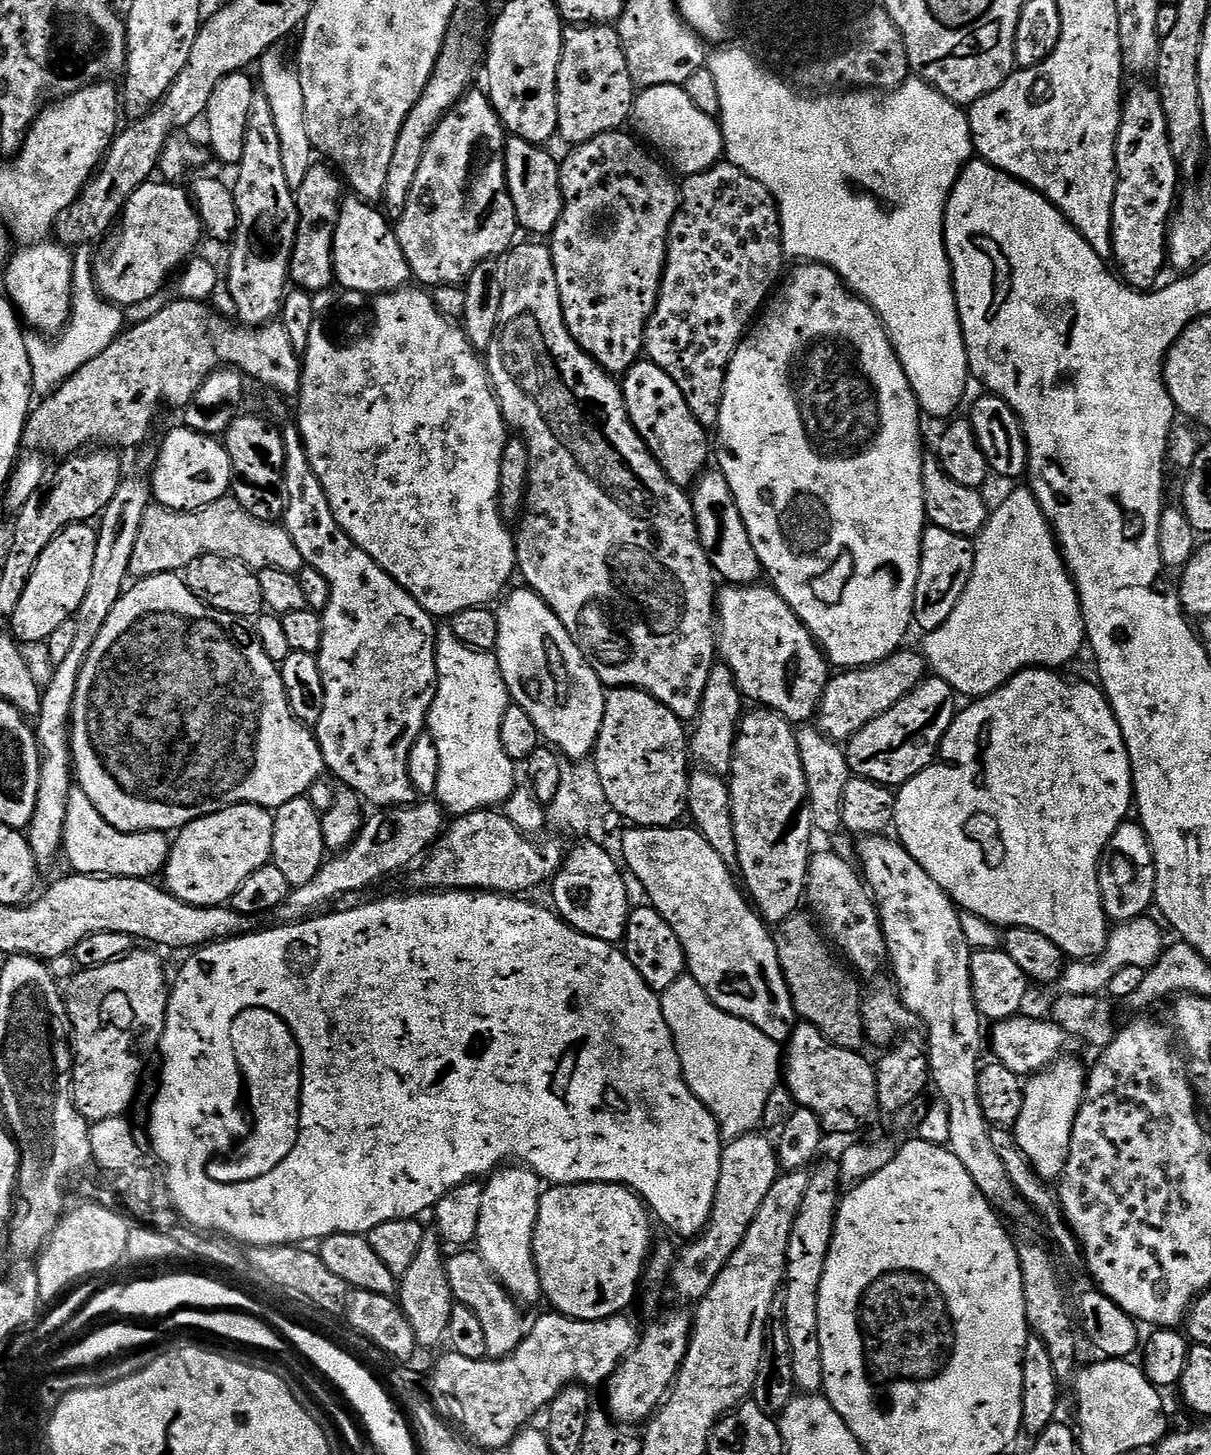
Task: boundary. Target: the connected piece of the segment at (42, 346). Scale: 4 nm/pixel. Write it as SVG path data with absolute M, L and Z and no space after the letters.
M80 246L75 249L72 261L72 316L63 332L55 338L32 334L26 339L26 350L32 367L32 391L37 397L49 396L62 382L66 382L90 358L98 358L102 350L117 340L126 327L123 307L111 304L96 289L96 265L93 249Z

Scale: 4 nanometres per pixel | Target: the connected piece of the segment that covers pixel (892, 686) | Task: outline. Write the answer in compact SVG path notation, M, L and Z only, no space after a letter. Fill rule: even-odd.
M901 647L900 651L893 656L887 656L886 659L879 660L877 664L867 664L864 668L837 671L829 679L826 690L820 699L819 709L814 717L814 724L819 732L832 741L847 742L852 739L854 734L858 734L858 730L862 730L862 726L866 726L874 718L886 714L886 710L890 710L890 706L894 706L903 696L909 696L925 680L929 666L928 661L924 659L923 651L916 649L915 652L914 649L908 647Z

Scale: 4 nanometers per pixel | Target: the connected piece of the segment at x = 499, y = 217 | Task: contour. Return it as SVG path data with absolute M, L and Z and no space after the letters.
M476 91L465 92L464 97L441 118L439 126L433 130L426 154L422 154L422 166L418 166L414 186L406 198L404 211L399 213L400 225L397 223L394 228L413 277L424 286L433 284L440 288L443 284L463 285L476 266L484 260L503 257L518 240L516 211L508 193L504 169L506 129L487 95L483 91Z

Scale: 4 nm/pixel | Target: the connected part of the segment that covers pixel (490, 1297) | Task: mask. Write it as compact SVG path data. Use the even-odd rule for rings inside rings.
M456 1250L447 1257L446 1274L450 1282L452 1299L455 1303L464 1304L474 1314L482 1325L482 1331L486 1333L486 1350L488 1356L494 1360L500 1360L511 1354L519 1344L524 1341L526 1335L526 1320L521 1305L505 1290L495 1276L492 1275L490 1266L482 1259L475 1250Z

